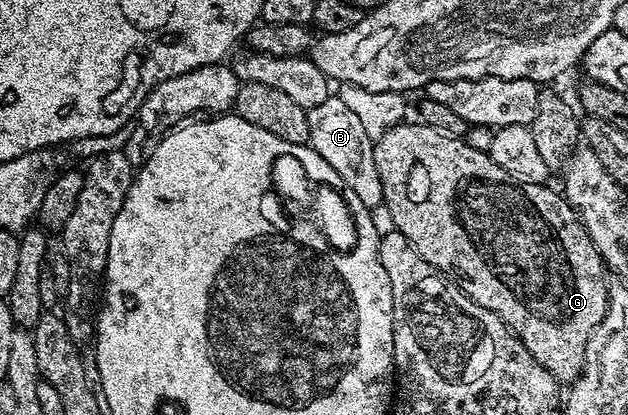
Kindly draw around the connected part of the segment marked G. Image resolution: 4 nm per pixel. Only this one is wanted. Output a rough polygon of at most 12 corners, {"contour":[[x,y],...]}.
{"contour":[[405,121],[372,144],[419,255],[571,385],[609,276],[559,190]]}

